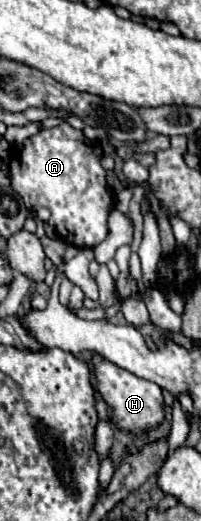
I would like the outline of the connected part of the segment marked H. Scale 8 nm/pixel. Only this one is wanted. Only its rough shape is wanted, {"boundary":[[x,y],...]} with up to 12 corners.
{"boundary":[[92,354],[110,420],[130,434],[164,420],[158,384]]}

